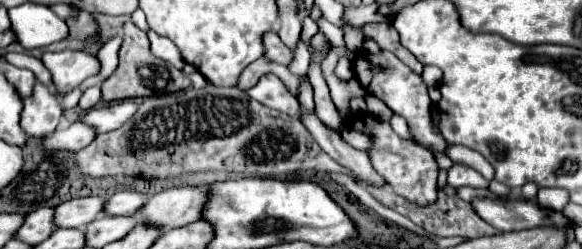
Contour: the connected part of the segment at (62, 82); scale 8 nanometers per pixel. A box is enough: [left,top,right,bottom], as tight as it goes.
[40,50,100,100]

